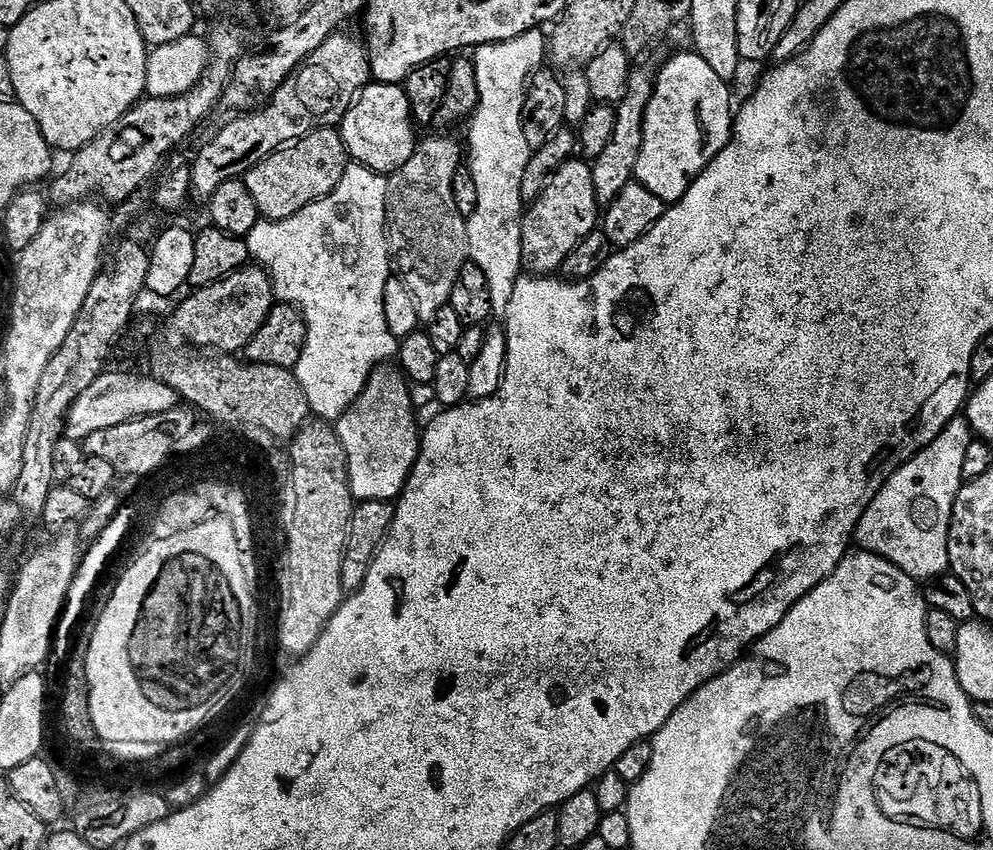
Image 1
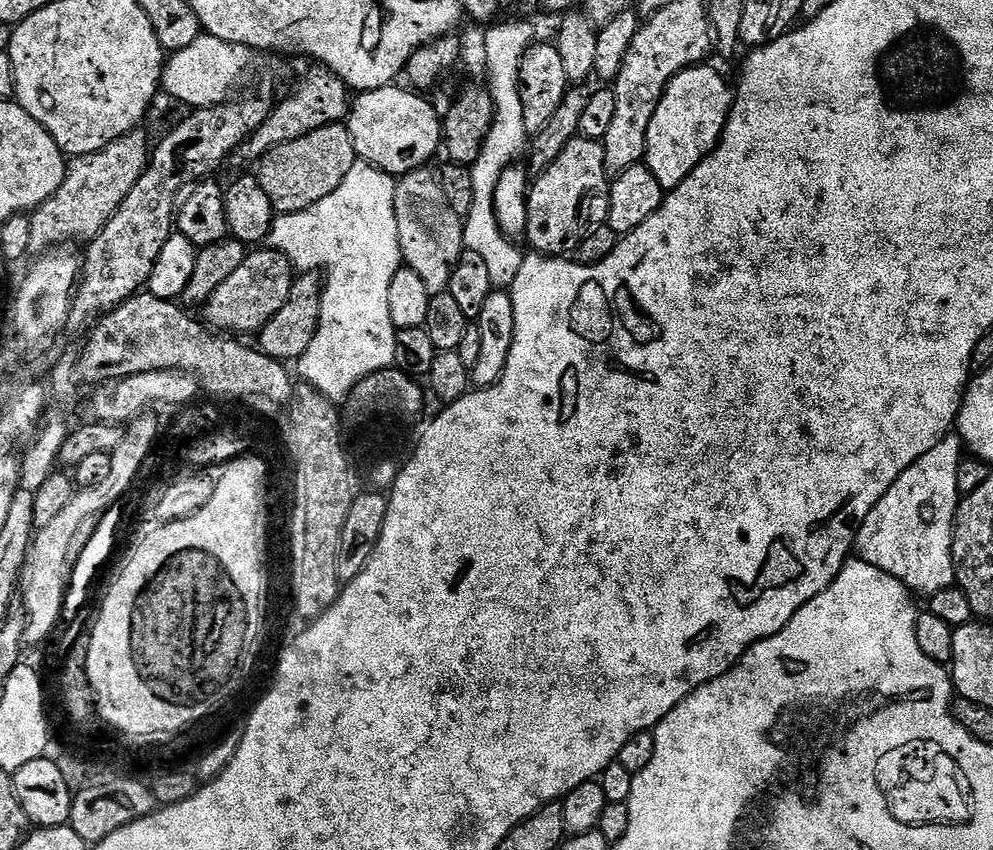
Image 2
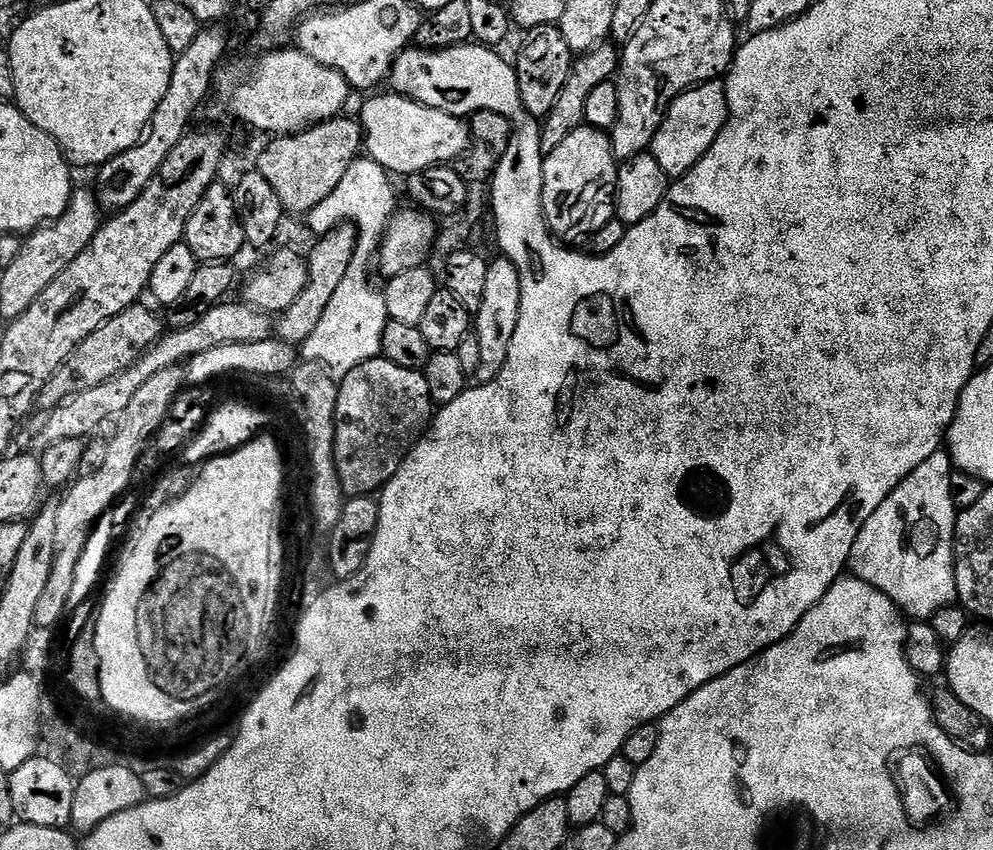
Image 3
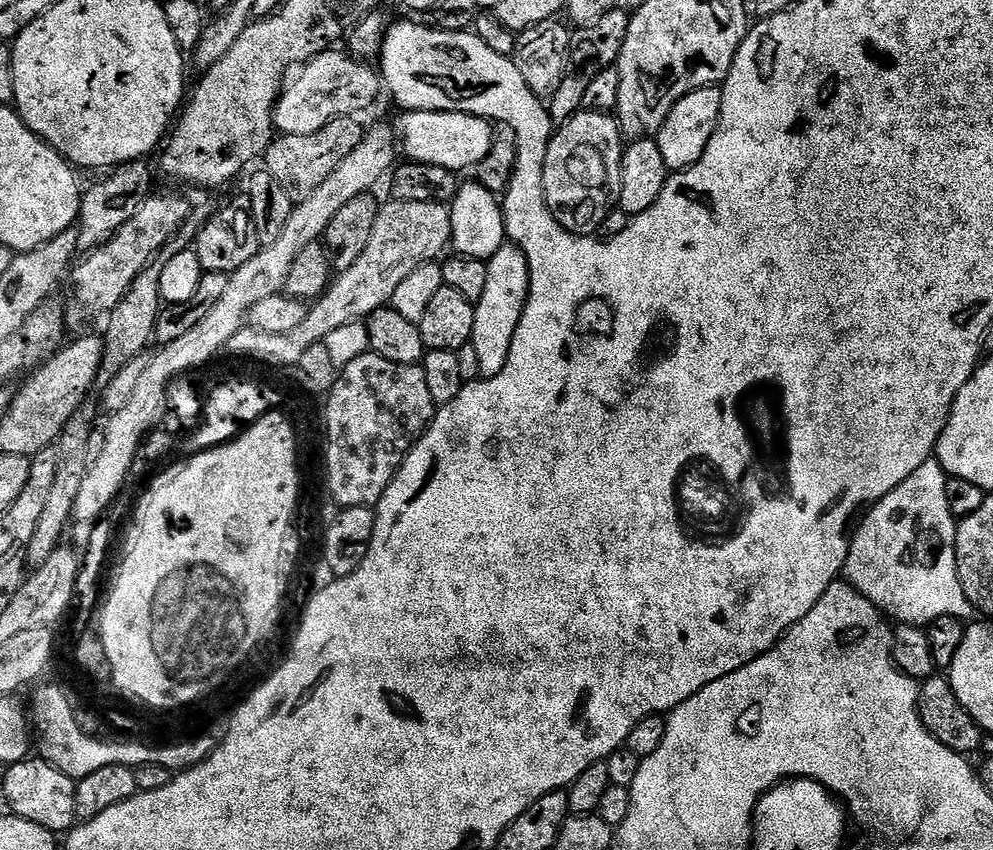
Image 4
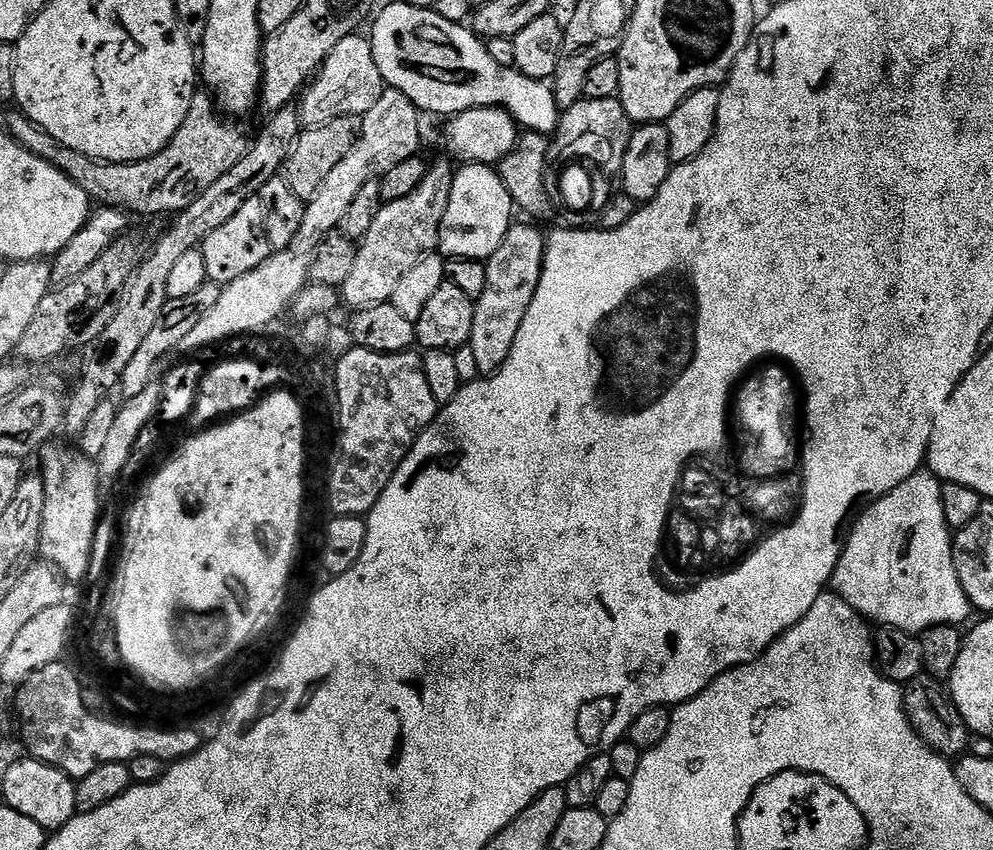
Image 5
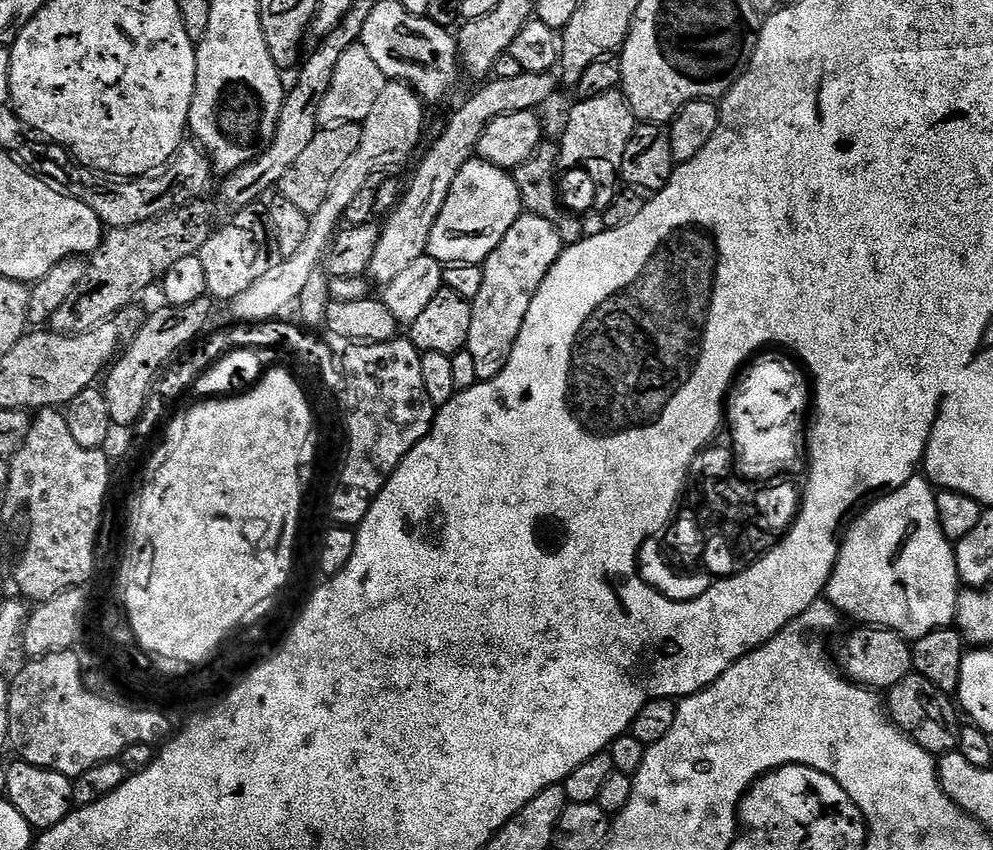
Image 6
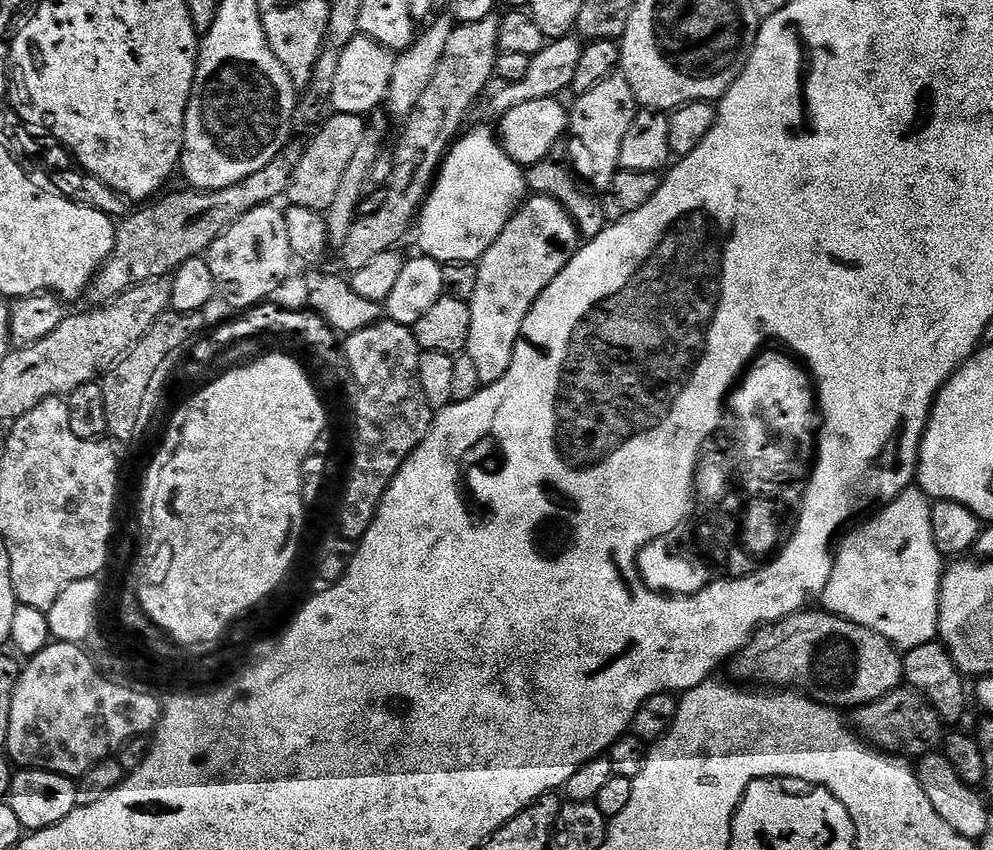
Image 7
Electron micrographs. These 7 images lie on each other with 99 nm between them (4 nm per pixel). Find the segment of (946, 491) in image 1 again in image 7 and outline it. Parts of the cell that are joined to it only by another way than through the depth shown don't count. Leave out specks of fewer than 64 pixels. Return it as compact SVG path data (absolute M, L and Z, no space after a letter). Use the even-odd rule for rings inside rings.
M913 486L902 494L898 494L898 498L894 498L894 502L890 502L885 508L881 508L879 512L863 521L855 530L849 531L845 535L849 536L844 541L842 541L843 539L839 541L834 552L832 573L822 593L822 601L824 600L824 604L822 604L823 611L833 612L835 616L846 618L858 626L866 626L866 630L874 630L878 634L882 634L882 638L886 638L900 650L933 643L937 639L940 630L940 578L944 575L946 560L945 557L941 556L938 546L934 546L934 530L930 530L932 506L933 501L930 497L919 486Z

